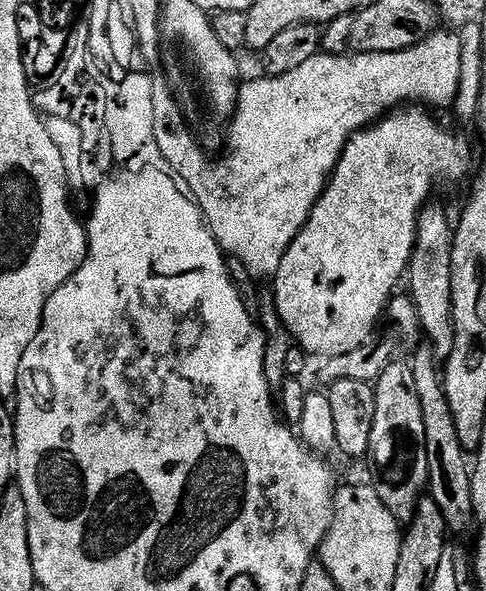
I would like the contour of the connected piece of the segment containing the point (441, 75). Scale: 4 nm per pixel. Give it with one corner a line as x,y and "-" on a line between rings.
437,29
409,49
360,55
320,53
293,73
262,78
240,86
235,115
225,131
225,154
219,157
224,159
216,163
207,160
208,152
195,140
166,78
159,73
153,77
153,110
160,147
191,183
187,190
207,220
211,236
249,274
270,280
281,269
289,245
306,225
347,142
357,132
404,105
454,108
461,82
461,41
454,30

